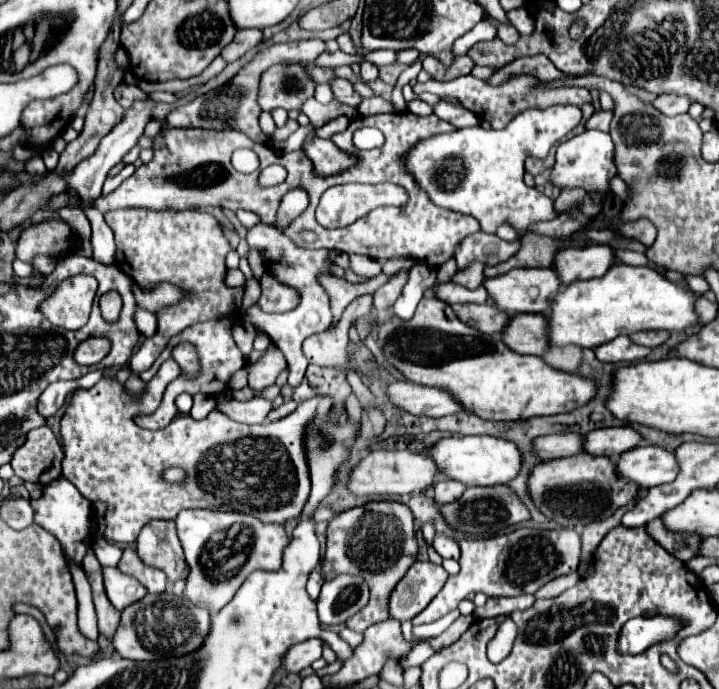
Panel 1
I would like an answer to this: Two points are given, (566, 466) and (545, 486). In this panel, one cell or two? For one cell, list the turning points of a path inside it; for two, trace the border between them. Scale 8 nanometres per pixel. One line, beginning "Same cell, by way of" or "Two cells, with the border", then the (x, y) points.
Same cell, by way of (556, 477)

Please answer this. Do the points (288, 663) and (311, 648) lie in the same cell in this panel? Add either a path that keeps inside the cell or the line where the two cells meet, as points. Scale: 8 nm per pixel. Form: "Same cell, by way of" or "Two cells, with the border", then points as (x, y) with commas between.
Same cell, by way of (300, 650)

